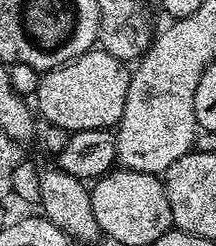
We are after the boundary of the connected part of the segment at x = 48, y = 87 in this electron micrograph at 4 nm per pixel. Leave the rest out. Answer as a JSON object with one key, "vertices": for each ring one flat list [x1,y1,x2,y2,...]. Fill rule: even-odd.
{"vertices":[[91,49,83,56,41,74,41,83,37,86,35,95,36,113,40,117,42,114,48,125,70,132,116,127,127,104,129,75,126,63,103,49]]}

